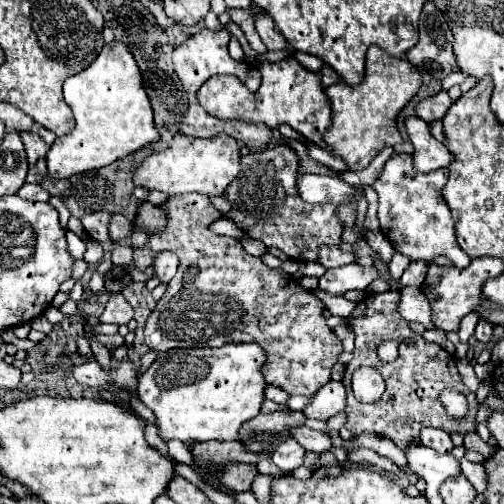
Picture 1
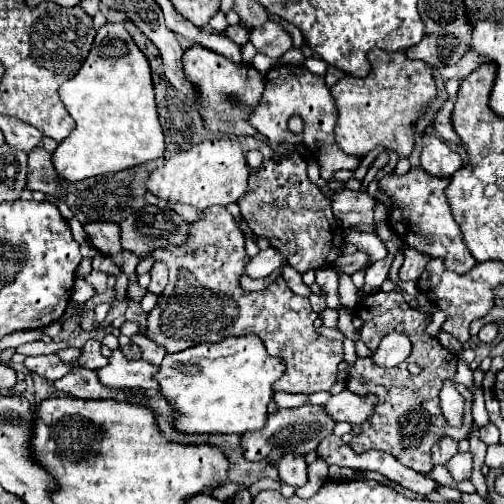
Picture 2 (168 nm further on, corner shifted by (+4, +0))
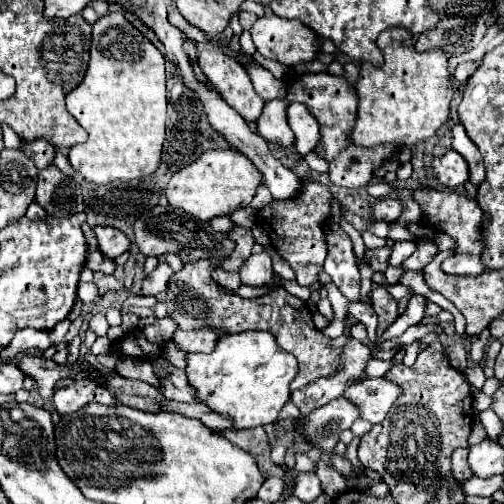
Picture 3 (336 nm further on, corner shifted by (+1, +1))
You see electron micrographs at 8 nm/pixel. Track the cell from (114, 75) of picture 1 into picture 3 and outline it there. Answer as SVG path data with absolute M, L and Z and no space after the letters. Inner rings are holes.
M109 12L107 16L99 18L93 24L93 40L91 40L91 60L89 60L89 68L87 74L83 78L83 82L67 94L67 110L69 114L75 116L75 120L87 130L89 138L85 144L75 144L73 148L69 148L69 164L73 166L75 172L79 172L85 180L95 182L95 184L109 184L113 180L133 180L133 178L145 178L147 174L155 172L161 164L161 148L163 148L163 140L165 140L165 110L167 110L167 98L165 98L165 60L161 56L161 52L123 16L123 12Z

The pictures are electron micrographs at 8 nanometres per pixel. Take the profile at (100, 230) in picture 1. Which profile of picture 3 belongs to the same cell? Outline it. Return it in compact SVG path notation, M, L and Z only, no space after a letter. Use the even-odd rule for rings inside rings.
M95 226L95 236L97 236L97 242L99 242L99 250L107 256L107 258L117 258L119 254L123 254L125 250L129 250L131 242L129 238L117 230L117 228L111 228L111 226Z

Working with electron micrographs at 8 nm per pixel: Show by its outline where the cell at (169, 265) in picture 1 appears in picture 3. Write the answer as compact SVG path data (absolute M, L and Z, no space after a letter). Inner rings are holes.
M159 264L145 280L143 280L143 288L141 288L141 294L145 296L157 296L161 294L165 288L167 288L167 280L171 278L173 270L169 264Z

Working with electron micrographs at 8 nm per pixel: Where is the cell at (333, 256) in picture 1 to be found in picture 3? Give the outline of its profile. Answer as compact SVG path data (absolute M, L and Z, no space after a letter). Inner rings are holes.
M389 246L367 250L363 256L363 262L367 262L373 272L383 272L389 266L389 254L391 254Z

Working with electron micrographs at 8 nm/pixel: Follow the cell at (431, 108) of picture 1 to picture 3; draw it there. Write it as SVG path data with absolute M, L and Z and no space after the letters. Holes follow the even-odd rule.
M455 124L451 130L451 140L453 140L453 150L457 150L461 156L465 156L469 164L469 180L477 186L481 178L485 178L485 168L483 168L483 158L477 150L477 146L469 140L461 124Z

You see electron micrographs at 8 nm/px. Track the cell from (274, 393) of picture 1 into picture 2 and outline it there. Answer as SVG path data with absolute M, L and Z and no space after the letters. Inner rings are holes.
M274 393L274 403L278 407L300 407L304 403L308 403L308 395L300 393L300 395L294 395L294 393Z

